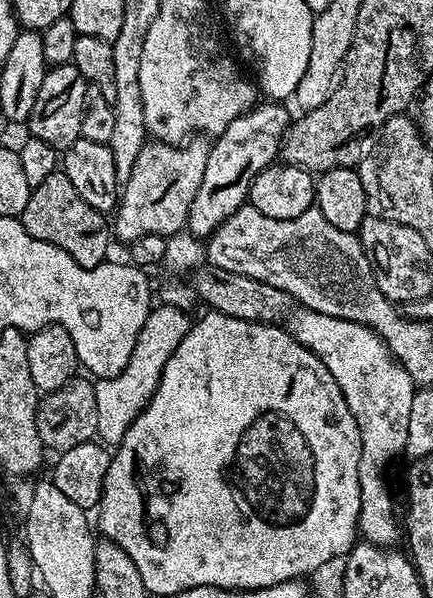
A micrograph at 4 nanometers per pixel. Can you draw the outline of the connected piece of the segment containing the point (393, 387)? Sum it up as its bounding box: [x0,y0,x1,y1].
[283,306,415,549]

